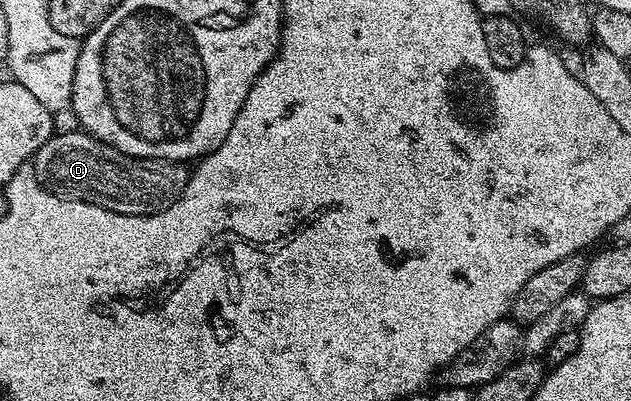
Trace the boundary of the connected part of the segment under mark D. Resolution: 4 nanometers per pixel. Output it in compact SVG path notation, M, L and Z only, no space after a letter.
M79 128L68 130L65 134L60 134L60 132L53 133L52 138L46 140L46 144L42 144L42 148L38 148L38 152L34 156L34 169L36 172L36 179L41 182L49 192L58 195L59 198L73 198L79 202L95 204L96 206L101 206L107 210L113 210L119 214L157 214L166 208L170 208L182 196L182 192L188 183L188 175L190 173L189 167L183 162L171 162L165 158L135 158L126 152L122 152L118 148L114 148L110 144L106 144L102 140L98 140L93 134L85 134L84 131Z

